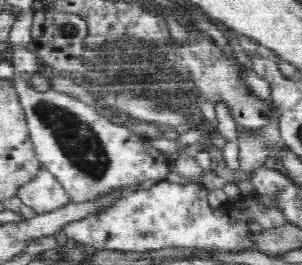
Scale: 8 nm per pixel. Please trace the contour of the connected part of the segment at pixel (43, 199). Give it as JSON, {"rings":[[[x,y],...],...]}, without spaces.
{"rings":[[[44,165],[32,176],[32,180],[28,180],[28,184],[20,185],[17,197],[23,204],[33,208],[37,215],[52,212],[71,202],[67,190]]]}

